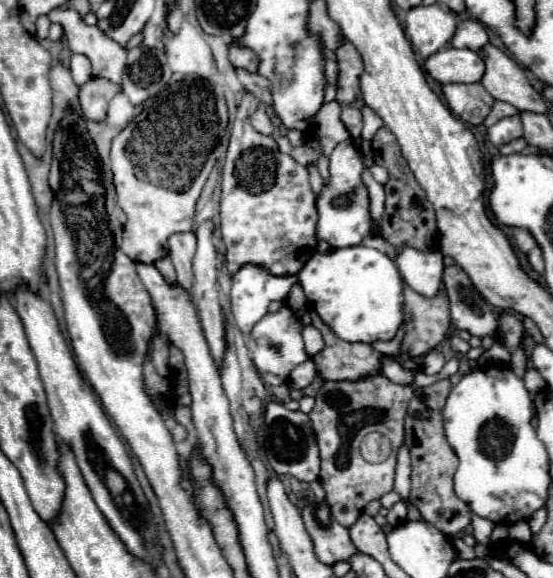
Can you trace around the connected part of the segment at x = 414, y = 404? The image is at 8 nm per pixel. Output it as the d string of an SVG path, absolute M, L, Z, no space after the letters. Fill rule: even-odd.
M440 380L428 388L414 388L414 398L408 404L406 414L406 446L412 456L412 490L408 502L422 514L426 522L432 522L442 534L454 538L466 526L472 524L472 512L454 492L454 472L458 458L444 436L442 408L450 394L450 380Z

